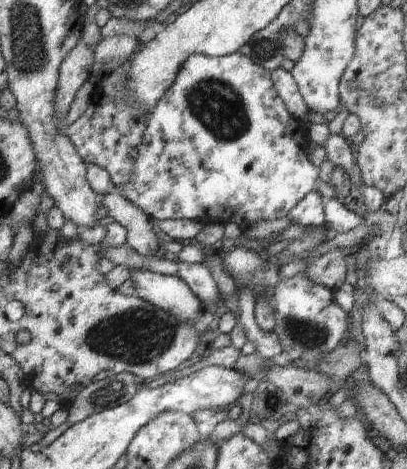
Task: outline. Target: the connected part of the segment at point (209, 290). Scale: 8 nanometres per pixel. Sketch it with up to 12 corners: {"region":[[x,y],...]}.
{"region":[[177,261],[177,276],[188,284],[203,305],[219,293],[205,264]]}

